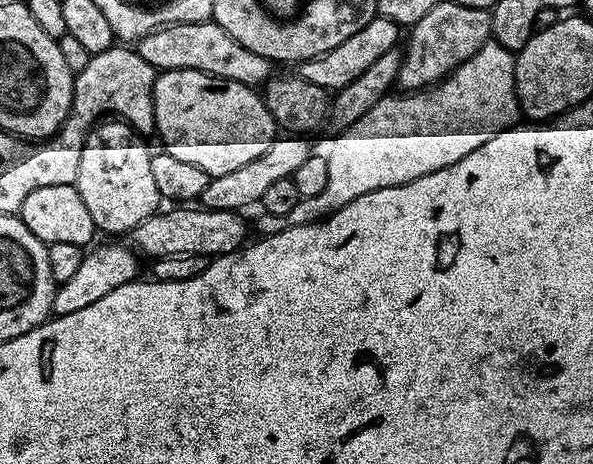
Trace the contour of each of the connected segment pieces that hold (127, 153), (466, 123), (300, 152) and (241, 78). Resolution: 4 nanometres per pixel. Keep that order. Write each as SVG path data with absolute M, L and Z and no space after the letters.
M119 118L105 119L88 133L82 158L78 162L75 186L101 233L131 233L161 207L162 198L158 194L158 186L154 186L150 171L151 161L145 141Z
M489 42L487 44L483 44L479 50L475 54L472 55L472 57L466 61L465 64L460 64L458 67L454 69L454 71L449 75L445 76L443 80L440 81L439 84L429 87L427 90L412 90L409 91L407 94L400 94L404 96L396 96L397 94L389 94L384 97L383 100L379 100L377 104L373 106L371 110L368 111L368 113L363 116L359 122L357 122L356 125L353 126L353 128L349 128L347 130L341 131L339 134L336 134L336 137L333 138L332 140L332 145L329 146L328 149L326 149L326 155L328 158L328 173L329 178L327 178L326 181L326 190L322 190L322 194L314 194L314 198L301 198L301 200L298 202L298 206L294 206L294 210L290 210L290 214L286 214L285 216L269 216L267 214L261 215L261 220L260 220L260 232L263 233L265 236L272 236L276 232L281 232L282 230L286 230L289 228L291 225L294 224L314 224L317 223L321 220L324 219L325 216L330 216L332 215L333 212L337 212L338 210L342 210L342 206L346 206L350 202L354 202L354 198L362 198L362 194L366 194L367 192L373 192L374 190L378 190L379 188L389 188L390 186L402 186L406 182L414 182L414 178L422 178L422 174L434 174L434 170L442 170L446 166L450 166L454 162L458 162L462 158L466 158L466 154L470 154L474 150L478 150L478 146L482 146L482 142L490 142L490 138L494 138L494 134L498 134L499 132L502 131L504 128L510 128L513 127L514 122L519 121L516 119L521 119L522 113L520 110L520 99L516 97L515 94L516 91L516 62L513 56L513 53L510 53L505 50L504 47L502 47L500 44L495 43L495 42Z
M284 134L272 141L272 145L254 162L246 162L246 166L238 166L238 170L230 170L230 174L222 174L209 179L206 190L202 190L199 203L210 210L226 210L240 212L253 204L259 205L262 194L273 182L278 182L287 176L292 177L294 170L306 162L314 154L314 148L307 144L305 137L300 134Z
M212 20L193 24L167 24L141 38L134 51L160 72L198 70L249 86L263 85L274 72L273 61L254 54L254 50L246 50L246 46L230 38L230 34L226 34L226 30L222 30L222 26Z

